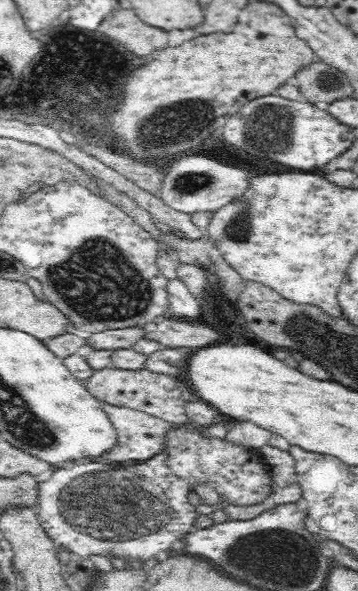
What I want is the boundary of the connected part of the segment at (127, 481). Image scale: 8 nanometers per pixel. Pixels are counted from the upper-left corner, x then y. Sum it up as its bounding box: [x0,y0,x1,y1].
[36,452,198,562]

